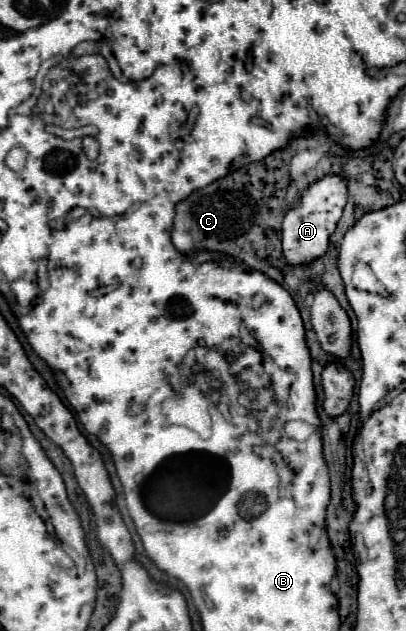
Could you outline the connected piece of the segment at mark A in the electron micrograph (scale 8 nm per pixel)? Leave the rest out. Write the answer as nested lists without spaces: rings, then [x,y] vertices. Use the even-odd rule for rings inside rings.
[[[325,175],[313,181],[301,195],[299,203],[285,213],[283,219],[283,253],[291,265],[301,265],[317,259],[329,247],[329,237],[347,203],[347,179],[341,175]]]

